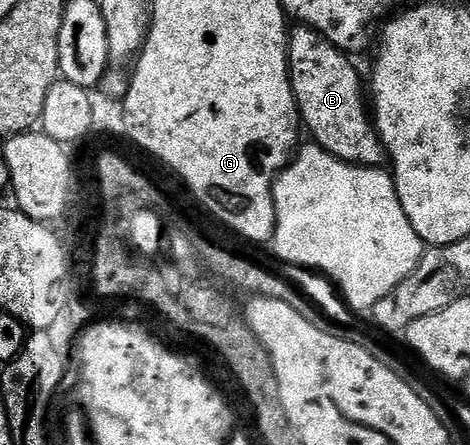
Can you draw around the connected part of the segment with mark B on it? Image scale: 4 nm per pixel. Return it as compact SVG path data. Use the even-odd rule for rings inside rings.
M297 25L289 33L289 80L293 96L297 102L297 113L300 122L309 130L308 138L317 143L327 153L339 157L348 163L355 163L359 167L375 167L386 158L385 146L371 122L370 112L367 110L367 91L363 86L363 75L357 72L357 67L352 63L350 56L339 50L323 33L311 27Z

